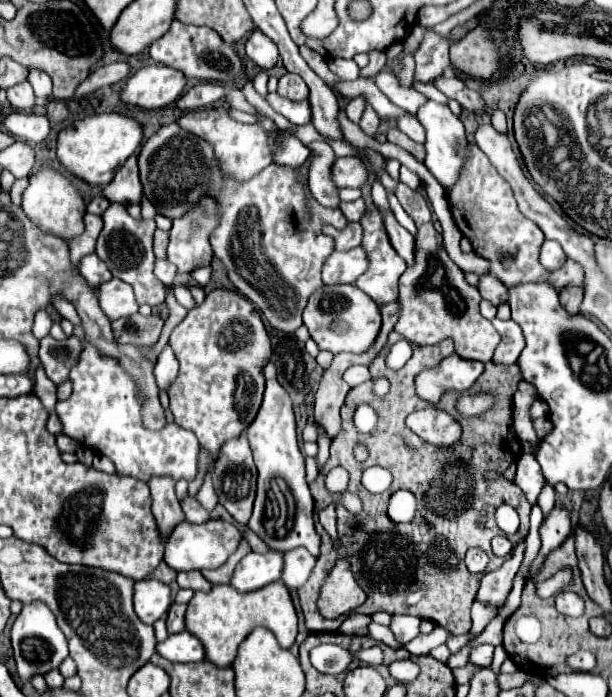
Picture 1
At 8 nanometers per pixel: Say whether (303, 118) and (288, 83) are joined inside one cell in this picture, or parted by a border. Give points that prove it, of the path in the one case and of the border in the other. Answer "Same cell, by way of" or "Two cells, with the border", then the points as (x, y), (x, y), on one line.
Two cells, with the border (277, 92), (280, 97), (283, 97), (284, 99), (290, 101), (307, 100)

